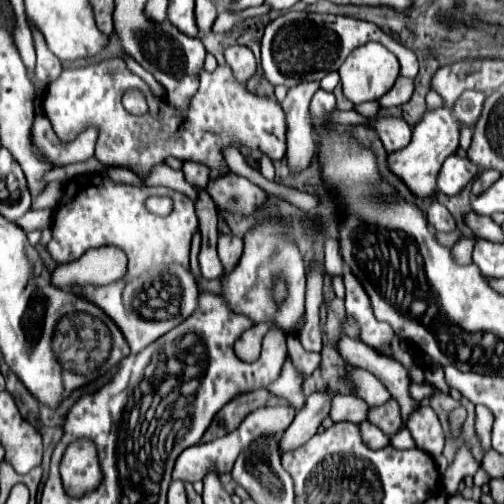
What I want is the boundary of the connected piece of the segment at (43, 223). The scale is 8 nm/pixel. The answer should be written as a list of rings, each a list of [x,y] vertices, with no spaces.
[[[30,210],[22,218],[18,218],[16,224],[22,226],[26,232],[44,230],[52,224],[52,216],[54,216],[54,210]]]

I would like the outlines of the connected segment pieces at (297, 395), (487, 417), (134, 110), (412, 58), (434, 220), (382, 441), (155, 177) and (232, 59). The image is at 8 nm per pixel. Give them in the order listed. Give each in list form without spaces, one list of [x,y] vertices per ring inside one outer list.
[[[288,356],[284,366],[282,366],[282,372],[280,376],[266,386],[266,390],[278,398],[284,398],[288,404],[296,406],[296,410],[300,410],[300,406],[304,406],[305,397],[302,394],[302,382],[304,382],[304,376],[302,372],[294,366],[292,358]]]
[[[476,406],[476,436],[480,440],[482,446],[482,454],[486,454],[488,450],[492,450],[490,446],[490,434],[492,434],[492,412],[488,412],[488,408],[484,406]]]
[[[128,90],[122,96],[122,104],[130,114],[146,114],[148,112],[146,98],[144,98],[144,94],[140,90]]]
[[[286,12],[266,26],[262,36],[262,68],[264,76],[272,86],[282,84],[286,88],[302,82],[320,82],[328,72],[338,70],[352,50],[366,42],[380,42],[386,46],[400,62],[400,75],[416,78],[418,58],[404,44],[390,38],[376,24],[366,20],[356,20],[350,16],[316,14],[316,12]]]
[[[432,200],[428,210],[426,210],[426,218],[428,218],[428,224],[434,228],[434,230],[442,230],[442,232],[448,232],[448,230],[454,230],[456,228],[456,222],[452,218],[452,214],[446,210],[446,206],[442,206],[438,200]]]
[[[362,422],[360,424],[360,430],[364,434],[364,442],[368,442],[368,446],[372,446],[372,448],[386,448],[390,444],[390,436],[386,436],[372,422]]]
[[[166,164],[156,166],[156,170],[152,170],[152,174],[150,174],[148,178],[144,178],[144,182],[146,182],[146,186],[164,186],[164,188],[176,190],[176,192],[188,196],[192,202],[198,202],[198,198],[200,198],[198,188],[190,186],[190,184],[184,180],[182,170],[172,170],[172,168],[168,168]]]
[[[230,46],[224,50],[224,58],[228,62],[228,66],[232,68],[232,72],[236,74],[236,78],[240,78],[242,82],[250,80],[256,72],[256,58],[252,54],[250,48],[246,46]]]

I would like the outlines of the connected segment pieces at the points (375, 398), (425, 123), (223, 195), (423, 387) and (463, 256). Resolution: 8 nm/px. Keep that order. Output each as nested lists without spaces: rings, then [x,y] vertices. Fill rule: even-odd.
[[[348,368],[348,370],[352,372],[352,378],[356,382],[358,396],[364,398],[370,406],[382,406],[388,400],[392,400],[392,394],[379,380],[374,378],[374,374],[370,374],[366,370],[360,370],[360,368],[354,368],[354,370]]]
[[[466,90],[460,94],[460,98],[456,100],[456,104],[452,108],[448,106],[442,106],[442,108],[436,108],[436,110],[428,110],[422,120],[414,126],[414,132],[412,132],[412,140],[406,148],[402,150],[396,150],[388,156],[388,164],[390,164],[390,170],[400,176],[408,188],[416,194],[416,196],[432,196],[434,190],[436,190],[436,176],[440,172],[440,166],[442,162],[454,154],[458,150],[458,140],[460,140],[460,130],[464,126],[472,128],[476,124],[476,120],[480,118],[482,114],[482,106],[484,106],[484,100],[486,100],[486,94],[484,92],[478,92],[478,90]]]
[[[234,172],[220,178],[220,182],[208,182],[208,194],[216,196],[216,206],[242,214],[250,214],[264,200],[262,188]]]
[[[412,382],[409,387],[409,394],[413,400],[420,403],[425,397],[430,396],[433,390],[434,386],[431,384],[414,384],[414,382]]]
[[[464,236],[454,244],[454,254],[458,254],[458,262],[468,262],[472,256],[472,248],[474,248],[476,236]]]

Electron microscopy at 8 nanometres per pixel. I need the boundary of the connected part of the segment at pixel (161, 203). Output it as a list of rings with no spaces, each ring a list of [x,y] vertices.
[[[150,196],[150,198],[146,200],[146,206],[148,206],[154,214],[166,216],[166,214],[172,210],[172,198],[168,198],[168,196]]]

